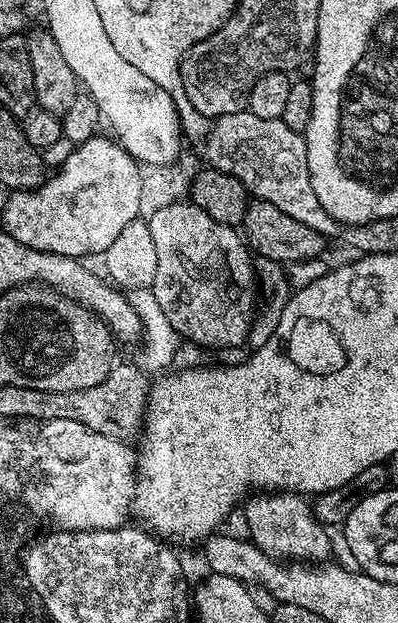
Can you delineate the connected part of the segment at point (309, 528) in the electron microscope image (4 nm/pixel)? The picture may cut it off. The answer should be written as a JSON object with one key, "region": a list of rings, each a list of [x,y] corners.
{"region":[[[257,492],[244,503],[248,537],[265,554],[281,560],[308,560],[313,564],[326,561],[329,554],[330,531],[313,515],[310,503],[292,492]]]}

